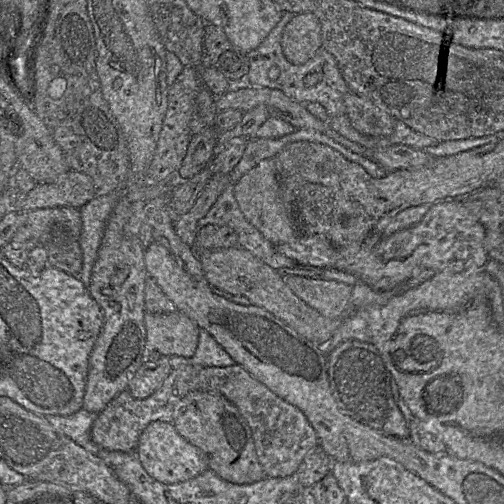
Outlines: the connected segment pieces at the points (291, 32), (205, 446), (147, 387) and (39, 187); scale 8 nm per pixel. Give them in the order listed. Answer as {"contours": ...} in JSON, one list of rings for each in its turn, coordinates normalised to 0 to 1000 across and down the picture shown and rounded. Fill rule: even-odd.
{"contours":[[[[587,28],[558,73],[562,109],[573,125],[599,131],[639,95],[637,50],[619,28]]],[[[385,776],[347,808],[343,843],[357,865],[409,907],[411,927],[464,960],[500,960],[526,948],[506,899],[498,853],[474,813],[431,780]]],[[[317,708],[280,720],[252,764],[252,774],[264,790],[288,792],[323,760],[341,734],[333,714],[335,708]]],[[[137,337],[103,363],[73,363],[46,387],[38,417],[56,421],[85,413],[143,411],[157,417],[187,393],[183,355],[149,337]]]]}

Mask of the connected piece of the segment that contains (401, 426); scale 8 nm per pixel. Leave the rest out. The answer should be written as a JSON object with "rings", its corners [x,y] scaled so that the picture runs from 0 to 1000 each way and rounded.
{"rings":[[[688,675],[671,685],[651,704],[651,748],[659,784],[685,823],[764,863],[812,869],[808,835],[780,790],[776,744],[736,679]]]}

